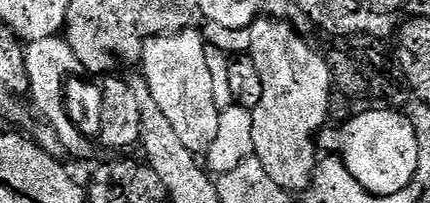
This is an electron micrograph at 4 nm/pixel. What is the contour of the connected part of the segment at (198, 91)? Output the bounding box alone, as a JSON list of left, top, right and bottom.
[140,27,218,155]

